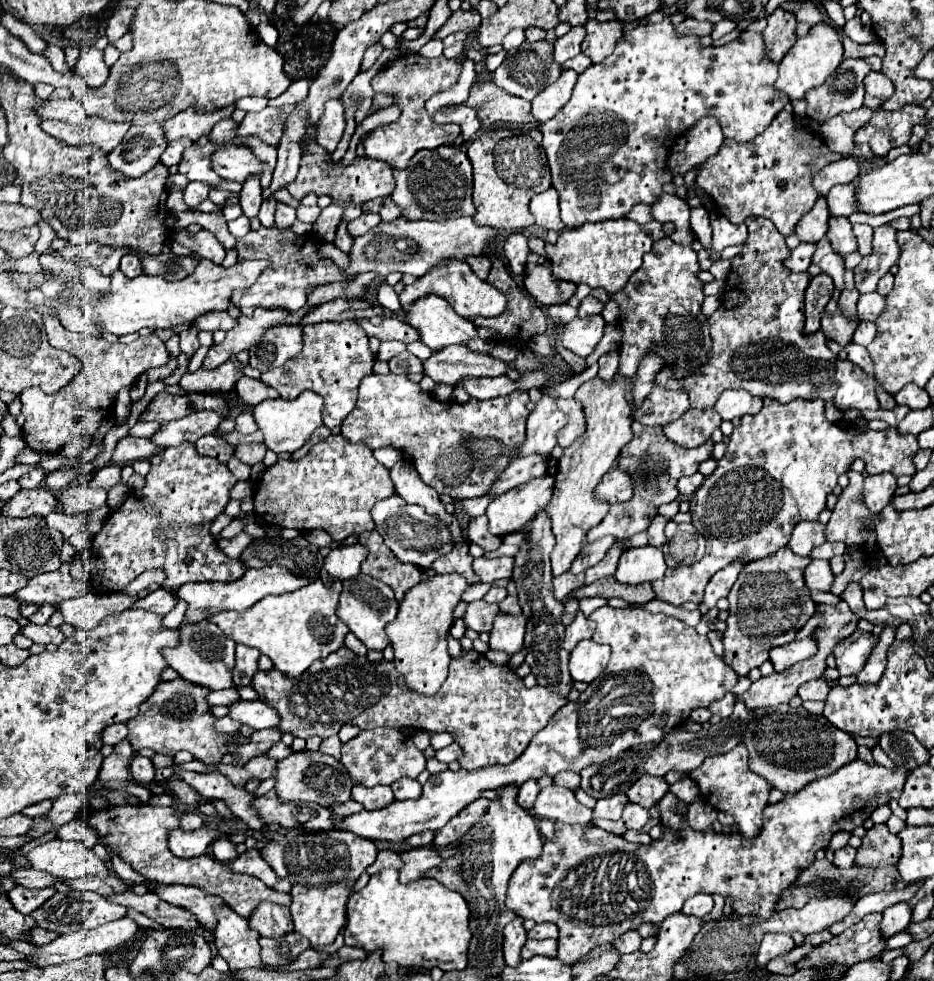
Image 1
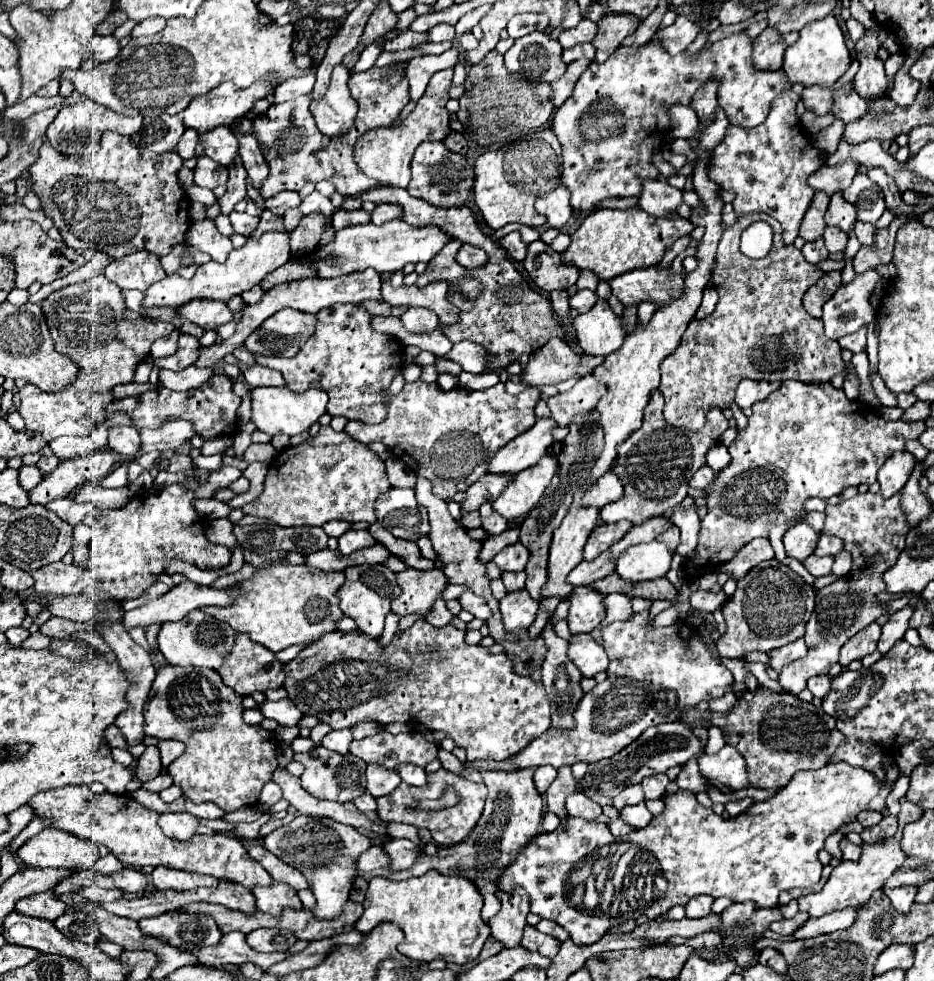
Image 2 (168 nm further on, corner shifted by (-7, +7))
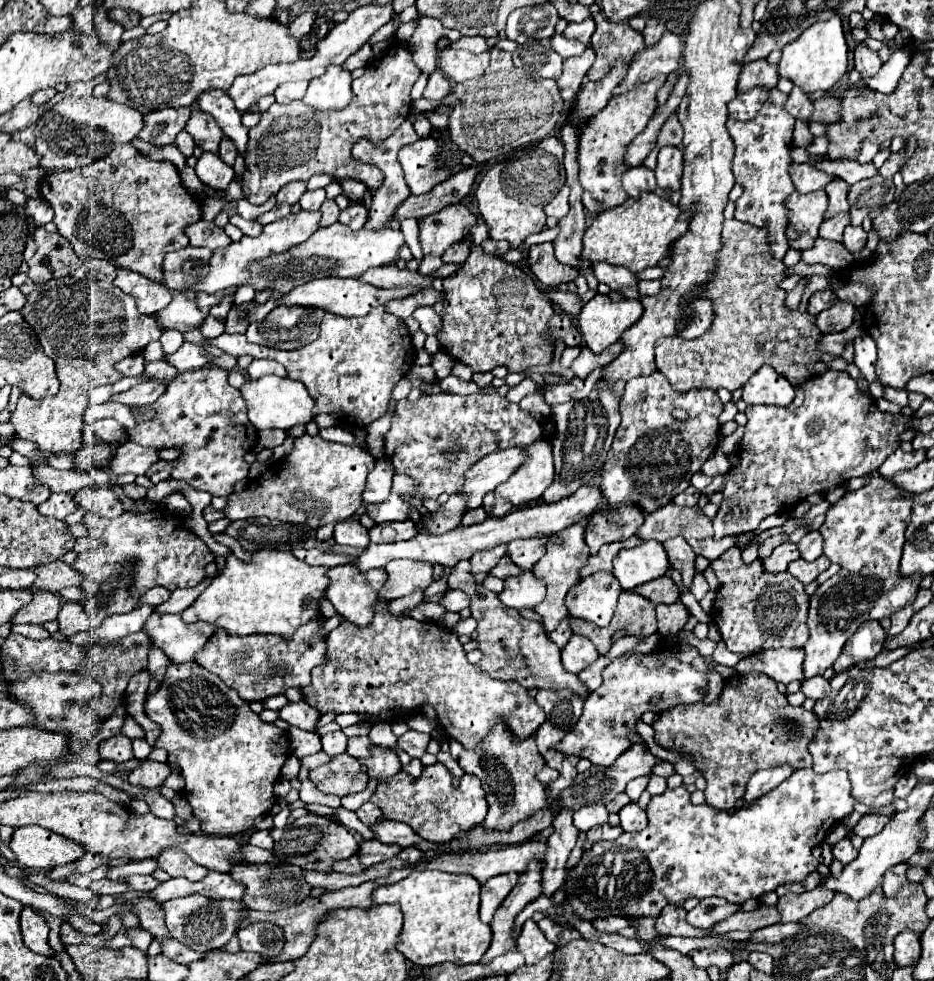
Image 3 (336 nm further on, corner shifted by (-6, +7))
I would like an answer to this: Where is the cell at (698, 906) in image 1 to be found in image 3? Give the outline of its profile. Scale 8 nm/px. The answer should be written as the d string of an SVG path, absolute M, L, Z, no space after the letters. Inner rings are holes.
M703 897L699 901L697 907L693 907L689 913L687 913L687 921L693 925L693 927L699 927L699 929L709 929L713 927L715 923L723 921L725 917L729 917L731 913L735 913L735 905L727 903L725 899L717 899L717 897Z

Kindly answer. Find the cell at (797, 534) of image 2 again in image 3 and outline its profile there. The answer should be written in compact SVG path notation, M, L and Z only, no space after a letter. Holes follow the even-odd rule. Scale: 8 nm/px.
M785 541L785 543L781 543L779 547L773 549L771 557L763 559L763 565L765 565L765 569L771 571L771 573L779 573L779 571L787 571L787 565L789 565L791 561L799 559L799 557L801 557L801 553L799 553L797 545L791 543L791 541Z

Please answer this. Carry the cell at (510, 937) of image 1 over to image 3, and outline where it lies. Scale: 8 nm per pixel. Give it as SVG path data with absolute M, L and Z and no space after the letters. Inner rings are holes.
M505 873L489 879L485 885L481 885L481 921L491 923L495 911L505 901L505 897L511 893L511 889L517 885L519 875L517 873Z

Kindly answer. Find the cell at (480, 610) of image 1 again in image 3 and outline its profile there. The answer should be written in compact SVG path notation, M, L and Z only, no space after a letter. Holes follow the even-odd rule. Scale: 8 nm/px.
M447 589L445 597L439 601L447 611L461 611L465 607L471 605L471 597L463 591L455 591L455 589Z

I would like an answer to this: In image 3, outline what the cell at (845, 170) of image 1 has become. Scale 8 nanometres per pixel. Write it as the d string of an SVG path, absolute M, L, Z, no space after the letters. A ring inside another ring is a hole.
M793 163L789 173L791 173L791 181L799 193L811 193L817 189L825 189L825 185L829 181L833 181L833 175L827 175L825 171L819 171L809 163L801 163L801 165Z

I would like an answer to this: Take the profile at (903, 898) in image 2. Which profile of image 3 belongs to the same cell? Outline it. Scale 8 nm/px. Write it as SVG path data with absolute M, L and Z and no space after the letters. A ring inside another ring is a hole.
M901 863L901 865L897 865L897 867L893 867L891 871L887 871L887 873L885 873L883 893L885 893L887 897L897 897L897 893L901 891L901 887L903 887L903 885L905 885L905 881L907 881L905 871L907 871L907 865L905 865L905 863Z

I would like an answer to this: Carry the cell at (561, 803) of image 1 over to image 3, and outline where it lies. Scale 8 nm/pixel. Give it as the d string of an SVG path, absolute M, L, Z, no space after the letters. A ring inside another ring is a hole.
M597 803L597 805L583 805L581 809L577 809L573 813L573 825L579 829L579 831L587 831L591 829L593 825L601 825L607 821L607 815L609 811L605 809L603 803Z

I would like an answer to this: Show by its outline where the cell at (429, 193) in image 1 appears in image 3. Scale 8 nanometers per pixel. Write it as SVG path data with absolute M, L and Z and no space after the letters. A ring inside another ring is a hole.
M431 137L403 147L399 153L399 163L405 171L405 181L411 189L411 195L429 193L433 185L453 175L451 167L437 159L437 141Z

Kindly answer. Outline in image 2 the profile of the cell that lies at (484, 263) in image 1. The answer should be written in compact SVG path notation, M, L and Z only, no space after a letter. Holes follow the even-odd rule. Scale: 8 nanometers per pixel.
M462 245L458 255L456 255L456 261L466 269L482 267L486 263L486 253L482 249L476 249L476 247L470 247L470 245Z

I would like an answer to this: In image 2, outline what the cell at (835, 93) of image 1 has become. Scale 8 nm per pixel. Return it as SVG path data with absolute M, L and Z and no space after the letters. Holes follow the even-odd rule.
M806 87L802 91L802 103L808 111L816 115L826 115L830 111L832 91L828 87Z

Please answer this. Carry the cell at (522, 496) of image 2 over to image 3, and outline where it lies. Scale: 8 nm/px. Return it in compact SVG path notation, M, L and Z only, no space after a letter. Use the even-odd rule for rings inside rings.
M539 439L527 447L525 465L521 465L505 483L501 483L495 493L497 497L507 499L515 509L521 509L539 501L543 491L553 483L553 477L551 443Z

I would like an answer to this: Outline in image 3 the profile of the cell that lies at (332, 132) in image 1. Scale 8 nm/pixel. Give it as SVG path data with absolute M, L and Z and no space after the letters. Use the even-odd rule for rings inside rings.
M331 65L325 75L313 79L303 97L303 101L317 111L343 109L351 99L351 73L339 65Z

